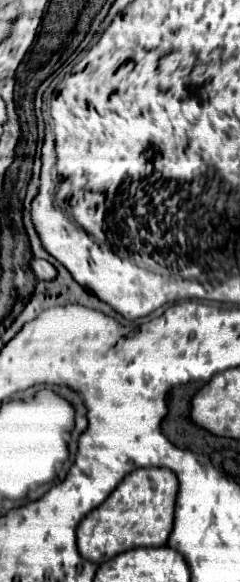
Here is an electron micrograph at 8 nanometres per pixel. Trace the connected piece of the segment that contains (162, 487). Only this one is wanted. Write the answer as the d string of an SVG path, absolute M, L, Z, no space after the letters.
M154 467L134 469L128 473L112 495L100 507L96 507L92 515L86 515L80 527L76 527L76 545L80 557L102 565L126 549L166 545L174 521L176 491L176 475L170 469Z

